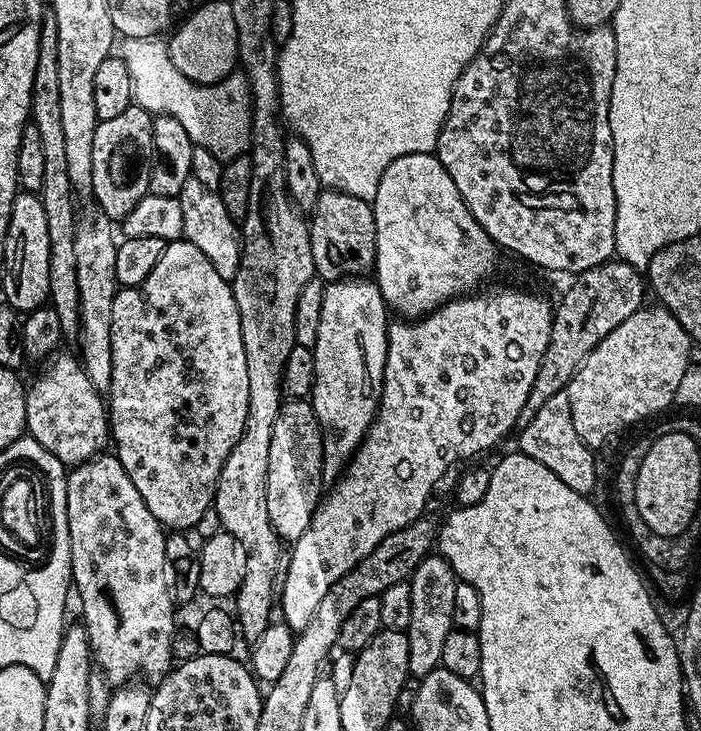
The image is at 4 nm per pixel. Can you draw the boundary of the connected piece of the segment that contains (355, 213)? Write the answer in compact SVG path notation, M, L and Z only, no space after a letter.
M335 190L321 191L308 220L315 275L325 282L364 278L376 267L376 223L369 201Z

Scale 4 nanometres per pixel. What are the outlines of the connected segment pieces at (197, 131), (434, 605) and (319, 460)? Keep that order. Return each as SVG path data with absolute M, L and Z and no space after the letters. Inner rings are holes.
M127 38L119 56L126 62L132 79L132 99L141 108L153 114L163 114L178 118L186 126L193 145L210 150L221 162L233 160L249 151L252 134L252 101L249 99L248 81L243 75L224 77L215 86L194 86L168 53L168 45L163 39Z
M429 554L421 560L419 566L412 571L408 580L410 599L414 618L410 622L408 631L408 645L410 658L408 671L413 677L422 678L430 674L435 668L441 667L442 646L446 642L446 634L454 630L454 590L458 583L456 571L439 554Z
M285 399L278 410L278 422L274 422L274 438L270 438L270 466L266 474L266 514L270 514L270 526L281 541L294 542L306 534L306 526L310 526L314 518L324 487L324 455L318 418L307 399Z

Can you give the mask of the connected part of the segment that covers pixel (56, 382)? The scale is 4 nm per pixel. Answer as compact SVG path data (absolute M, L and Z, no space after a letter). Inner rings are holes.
M56 354L51 357L52 368L48 368L36 381L27 385L28 397L26 398L26 429L27 435L32 436L46 450L53 452L66 466L84 464L101 451L100 448L110 440L110 429L108 426L108 409L106 400L101 393L90 382L88 375L84 373L83 367L75 355L60 356Z

